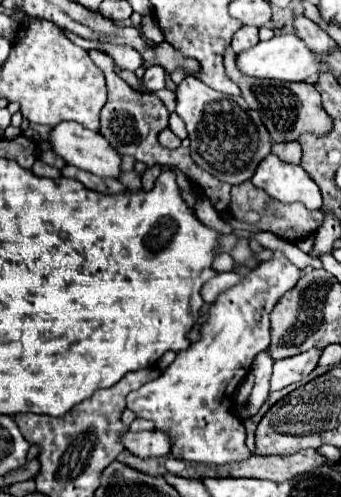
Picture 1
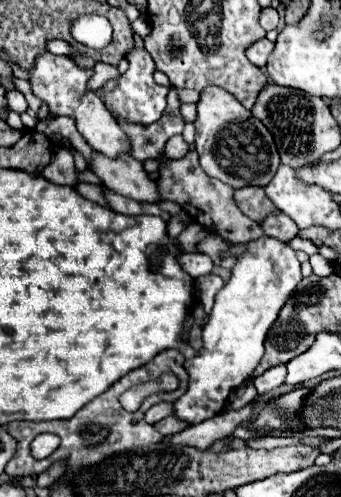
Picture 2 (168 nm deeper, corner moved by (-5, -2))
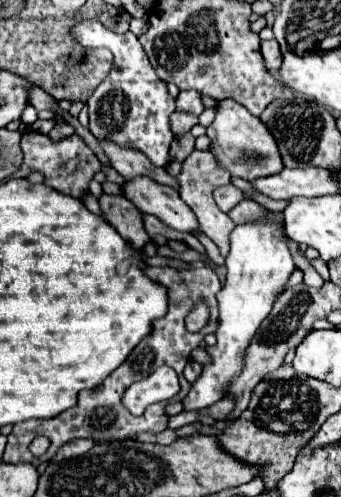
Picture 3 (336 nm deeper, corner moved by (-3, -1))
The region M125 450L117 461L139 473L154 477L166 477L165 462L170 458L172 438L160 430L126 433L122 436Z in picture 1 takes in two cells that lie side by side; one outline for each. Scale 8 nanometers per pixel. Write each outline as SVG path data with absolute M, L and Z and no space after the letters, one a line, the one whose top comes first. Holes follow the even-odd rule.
M160 430L126 433L122 436L122 443L128 452L141 458L170 455L172 438Z
M125 449L117 456L117 461L138 470L139 473L148 474L148 476L166 477L168 471L165 462L167 462L168 458L170 458L170 455L141 458Z

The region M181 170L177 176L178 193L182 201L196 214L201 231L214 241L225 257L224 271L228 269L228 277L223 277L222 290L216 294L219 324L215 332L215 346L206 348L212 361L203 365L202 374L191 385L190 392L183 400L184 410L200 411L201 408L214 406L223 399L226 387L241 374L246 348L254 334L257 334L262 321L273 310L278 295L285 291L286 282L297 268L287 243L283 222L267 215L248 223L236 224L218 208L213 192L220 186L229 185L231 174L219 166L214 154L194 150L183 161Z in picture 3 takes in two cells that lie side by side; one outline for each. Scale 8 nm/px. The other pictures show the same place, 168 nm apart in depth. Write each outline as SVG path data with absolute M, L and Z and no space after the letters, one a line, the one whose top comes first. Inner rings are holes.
M194 150L183 161L181 170L181 173L177 176L177 181L179 184L178 193L182 201L196 214L201 231L214 241L223 257L227 257L231 246L230 234L236 223L228 217L228 214L218 208L218 205L214 202L213 192L220 186L229 185L231 174L223 170L222 166L219 166L214 154L211 154L210 151L201 150Z
M267 215L257 220L250 220L248 223L236 224L230 234L230 250L225 257L224 271L228 269L228 277L223 277L222 290L216 294L219 306L219 324L215 332L215 346L208 346L207 353L212 357L211 363L203 365L202 374L194 384L191 385L190 392L183 400L184 410L200 411L201 408L214 406L216 402L225 396L226 387L233 379L241 374L242 365L245 363L246 348L250 341L257 334L258 327L262 321L273 310L273 305L277 302L277 297L285 291L286 282L289 281L292 273L297 269L293 260L292 252L287 243L287 233L285 224L278 222L273 216Z

